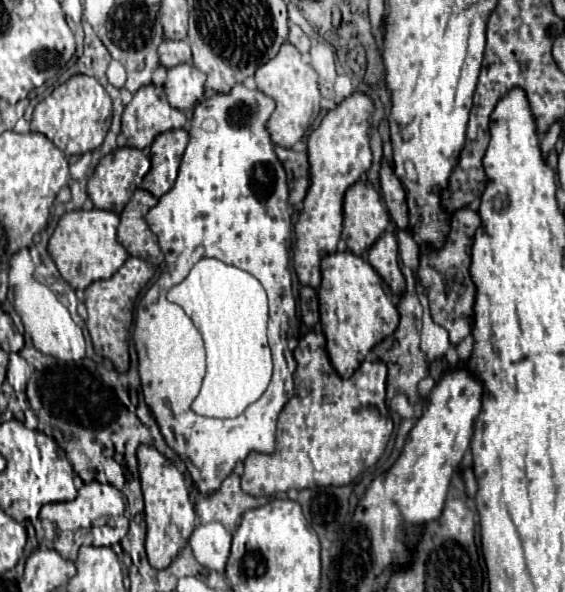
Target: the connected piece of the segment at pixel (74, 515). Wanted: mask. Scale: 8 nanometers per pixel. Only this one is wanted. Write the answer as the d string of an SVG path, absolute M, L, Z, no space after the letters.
M89 482L79 488L79 494L71 502L57 502L57 504L47 504L41 510L41 518L49 518L55 526L57 532L57 544L55 550L67 558L75 560L77 550L83 544L89 546L113 546L115 542L121 542L121 538L129 530L131 518L127 516L127 504L123 494L111 486L111 484L99 484L99 482Z

